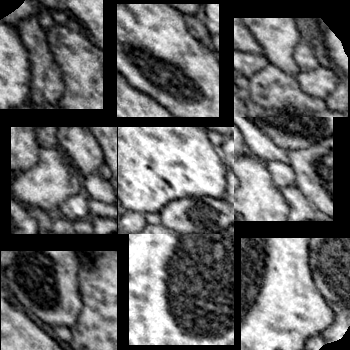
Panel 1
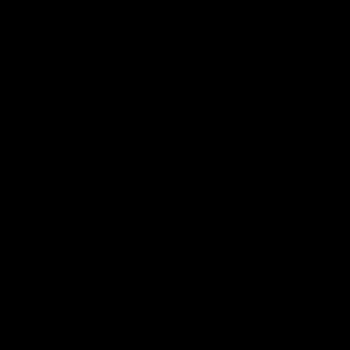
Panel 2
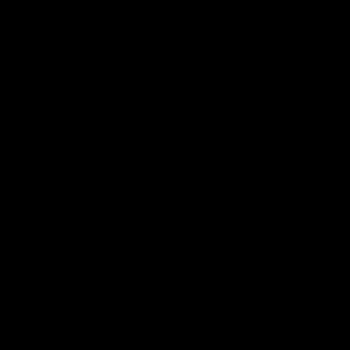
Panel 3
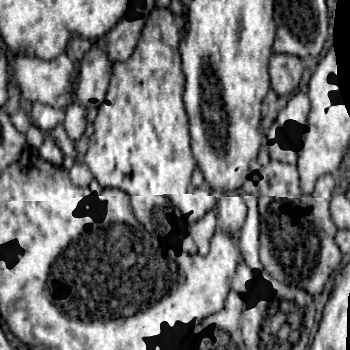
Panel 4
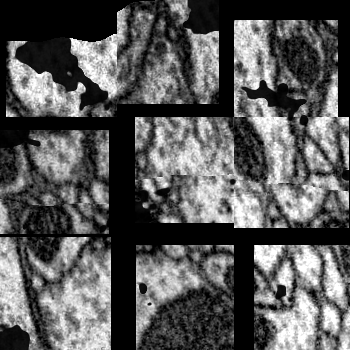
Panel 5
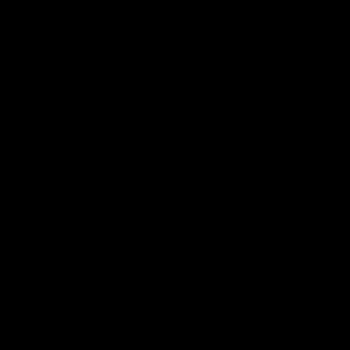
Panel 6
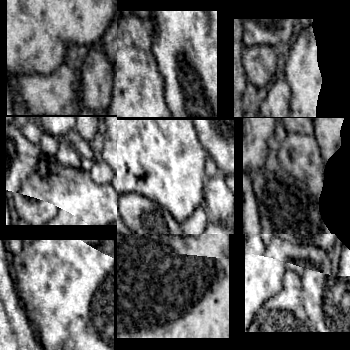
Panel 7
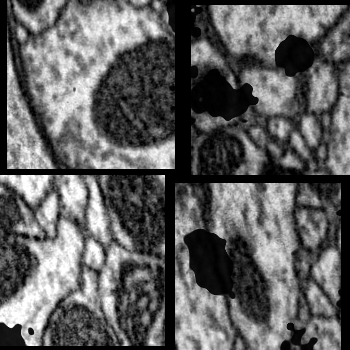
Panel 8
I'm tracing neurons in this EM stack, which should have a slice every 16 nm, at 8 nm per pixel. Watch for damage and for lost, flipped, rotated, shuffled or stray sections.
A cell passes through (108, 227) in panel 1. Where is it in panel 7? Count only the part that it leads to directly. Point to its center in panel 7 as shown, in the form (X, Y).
(68, 155)

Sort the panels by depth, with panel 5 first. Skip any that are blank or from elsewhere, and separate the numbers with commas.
5, 8, 1, 4, 7

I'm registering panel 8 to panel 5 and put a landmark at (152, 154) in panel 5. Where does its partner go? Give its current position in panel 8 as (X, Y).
(336, 115)

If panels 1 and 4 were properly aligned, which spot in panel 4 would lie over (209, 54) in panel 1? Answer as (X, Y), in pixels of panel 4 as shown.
(260, 135)

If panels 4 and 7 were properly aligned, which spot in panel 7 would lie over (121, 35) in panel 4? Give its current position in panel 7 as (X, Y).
(116, 36)

